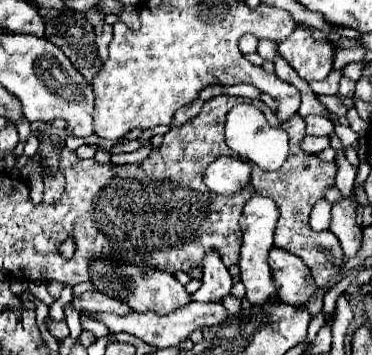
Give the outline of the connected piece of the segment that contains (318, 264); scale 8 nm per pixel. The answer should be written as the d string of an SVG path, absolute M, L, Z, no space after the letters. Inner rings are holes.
M293 115L287 123L281 125L287 133L289 133L289 155L287 161L281 169L277 171L261 171L259 167L253 167L253 187L257 193L271 197L279 211L279 223L275 229L275 247L285 249L289 253L295 253L297 257L301 257L305 261L305 265L309 263L315 279L319 279L319 287L327 285L327 281L337 275L343 269L343 253L341 253L341 245L337 241L337 237L331 231L323 231L323 233L315 233L309 227L309 213L315 205L317 199L323 197L323 191L327 187L331 187L335 183L335 163L327 163L321 161L317 155L307 155L301 151L299 141L305 137L305 121L299 115ZM323 249L329 253L323 253Z

